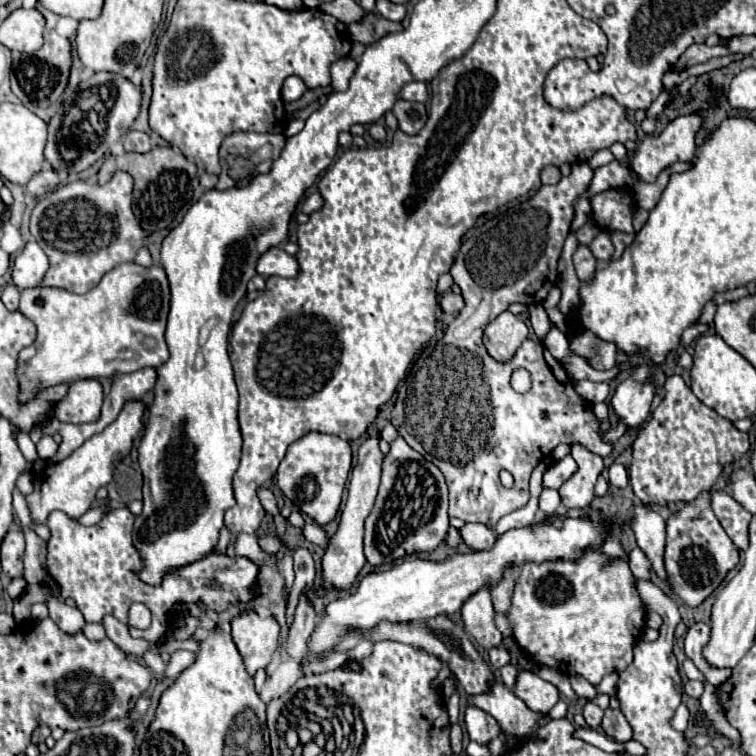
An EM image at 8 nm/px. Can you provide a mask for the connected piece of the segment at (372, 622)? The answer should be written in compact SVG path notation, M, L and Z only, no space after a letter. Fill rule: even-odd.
M545 517L527 527L509 529L503 535L497 535L495 545L487 551L455 553L439 563L427 559L407 559L387 571L369 573L359 581L355 593L339 597L325 607L319 625L309 637L307 659L317 659L335 651L341 637L349 631L357 631L363 637L369 637L371 629L383 619L391 623L407 623L431 619L433 615L451 617L479 589L491 589L493 583L499 583L505 567L521 567L525 563L543 563L553 559L577 561L587 549L601 547L601 543L615 529L623 529L627 523L631 523L631 519L617 525L615 521L601 517L565 517L563 525L555 527L551 517Z

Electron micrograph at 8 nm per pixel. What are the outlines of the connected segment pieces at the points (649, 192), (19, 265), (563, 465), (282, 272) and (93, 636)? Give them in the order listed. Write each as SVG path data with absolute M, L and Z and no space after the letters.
M687 161L687 163L673 163L673 165L669 165L665 171L661 171L661 175L657 177L657 181L653 181L653 183L647 183L647 181L639 181L639 183L635 183L633 189L631 189L635 203L637 203L639 207L651 211L651 209L657 205L657 201L659 201L663 189L667 187L671 173L687 171L689 167L693 167L691 161Z
M29 241L23 249L23 253L15 259L13 265L13 283L19 289L29 289L29 287L37 287L43 279L43 275L49 269L49 261L47 255L43 253L43 249L37 245L37 241Z
M567 455L561 461L555 461L553 465L547 467L545 475L543 475L543 487L553 487L559 489L573 473L577 471L577 463L571 455Z
M281 247L269 249L261 259L257 259L257 275L261 277L295 277L299 273L299 263L293 255L285 253Z
M87 623L87 625L83 627L83 635L85 635L89 641L101 641L101 639L105 639L105 629L103 629L103 625L99 625L99 623Z

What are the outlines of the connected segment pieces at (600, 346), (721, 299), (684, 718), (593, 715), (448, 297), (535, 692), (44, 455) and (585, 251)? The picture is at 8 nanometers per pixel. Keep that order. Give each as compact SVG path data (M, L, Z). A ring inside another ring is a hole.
M577 331L577 335L573 335L571 339L571 349L585 357L593 369L599 371L609 371L615 367L615 357L617 357L617 349L611 343L599 341L593 333L589 331Z
M739 287L735 291L727 291L727 293L721 293L721 295L715 295L715 303L719 305L719 303L725 303L725 301L737 301L741 297L747 297L747 295L749 295L747 287Z
M681 703L675 711L675 717L671 721L671 725L677 729L677 731L685 731L687 729L687 723L689 723L689 709L685 703Z
M587 703L585 707L583 707L583 717L585 717L585 721L587 721L587 725L591 727L591 729L597 729L599 725L601 725L601 719L603 719L603 709L599 709L595 703Z
M447 291L441 299L441 307L445 313L455 314L463 309L463 297L455 295L453 291Z
M531 671L519 673L513 693L519 699L523 699L531 711L537 711L537 713L549 713L553 705L559 701L559 689L553 683L543 681L539 675Z
M43 436L36 444L39 458L43 460L50 459L57 452L58 446L59 445L54 441L52 436Z
M579 247L573 255L573 265L575 265L575 273L581 281L589 281L593 277L593 271L597 269L597 259L593 257L589 247Z

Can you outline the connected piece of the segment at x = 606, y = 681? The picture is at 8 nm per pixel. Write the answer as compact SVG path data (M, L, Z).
M609 673L607 677L603 677L603 681L599 685L595 685L595 691L613 697L615 695L615 683L617 683L617 675L615 673Z

